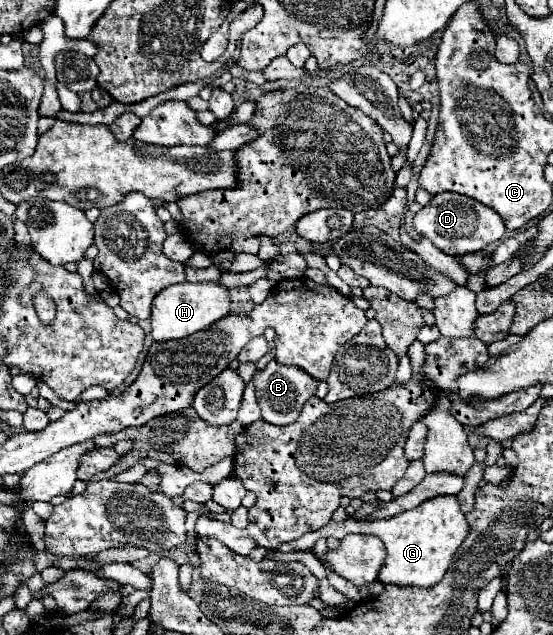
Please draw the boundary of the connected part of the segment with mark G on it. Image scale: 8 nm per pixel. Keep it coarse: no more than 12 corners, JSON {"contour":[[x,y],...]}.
{"contour":[[457,496],[377,522],[329,522],[281,544],[312,549],[349,532],[381,536],[377,580],[429,588],[441,582],[469,524]]}

